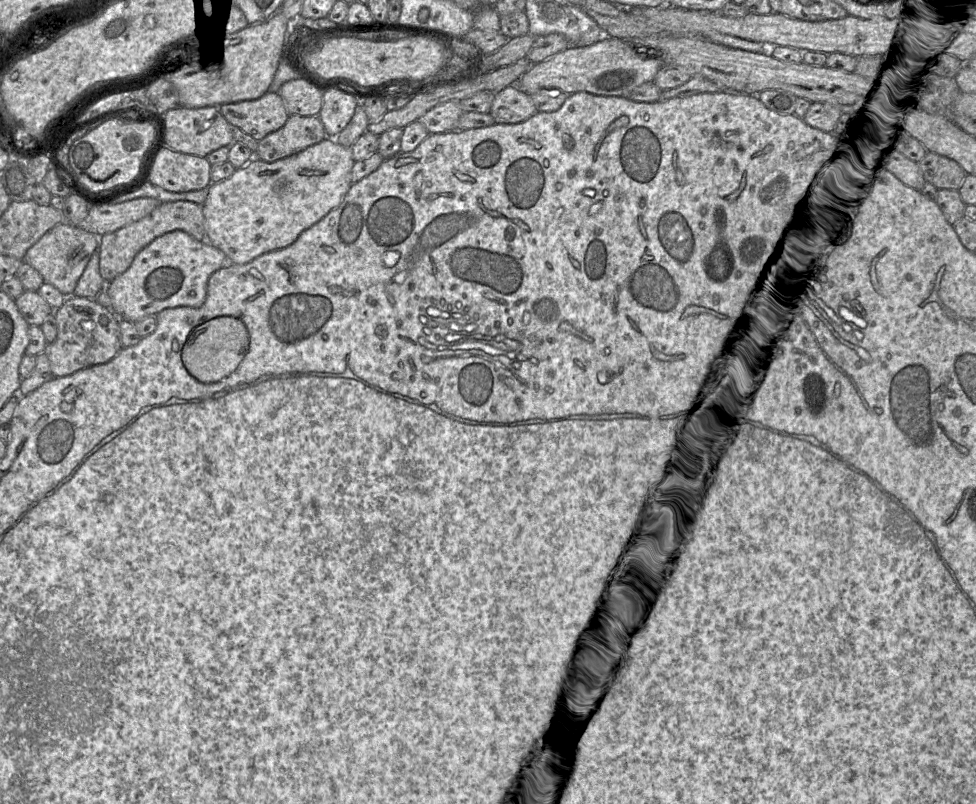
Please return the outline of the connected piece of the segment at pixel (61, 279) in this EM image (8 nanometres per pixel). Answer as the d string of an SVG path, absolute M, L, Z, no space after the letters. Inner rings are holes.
M65 220L57 224L47 231L33 246L31 246L24 258L23 262L35 268L43 277L44 282L52 284L66 297L74 296L76 285L84 272L93 252L98 247L101 248L101 237L103 235L93 234L85 231L78 226L67 223Z

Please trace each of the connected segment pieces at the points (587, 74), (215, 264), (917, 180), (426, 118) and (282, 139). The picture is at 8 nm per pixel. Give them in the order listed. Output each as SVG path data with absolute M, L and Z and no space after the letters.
M605 37L589 46L571 47L540 63L532 64L517 84L529 95L539 90L559 90L566 94L588 92L597 96L628 98L642 84L653 82L660 70L656 61L637 56L630 48L630 43Z
M174 230L154 239L134 257L130 267L108 284L111 310L120 317L137 322L160 311L179 306L200 307L207 294L209 277L227 264L226 255L207 241L198 241L188 233Z
M897 150L885 151L879 162L885 169L893 173L905 185L921 191L925 184L919 162L914 162Z
M449 101L432 108L417 121L423 124L429 134L459 131L458 122L463 113L459 101Z
M290 115L280 129L258 141L254 157L274 162L317 144L326 137L325 128L318 116Z

